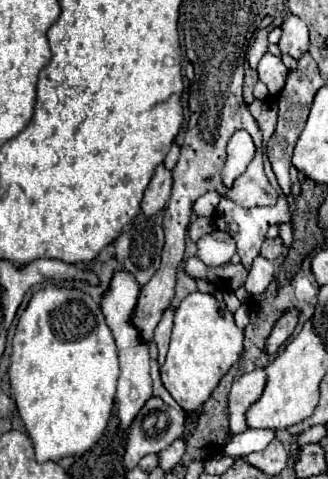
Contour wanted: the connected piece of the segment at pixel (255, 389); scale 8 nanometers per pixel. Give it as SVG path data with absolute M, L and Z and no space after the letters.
M256 368L240 376L232 384L232 390L230 390L230 430L232 434L240 434L248 428L244 414L262 396L264 384L266 384L266 374L262 368Z

